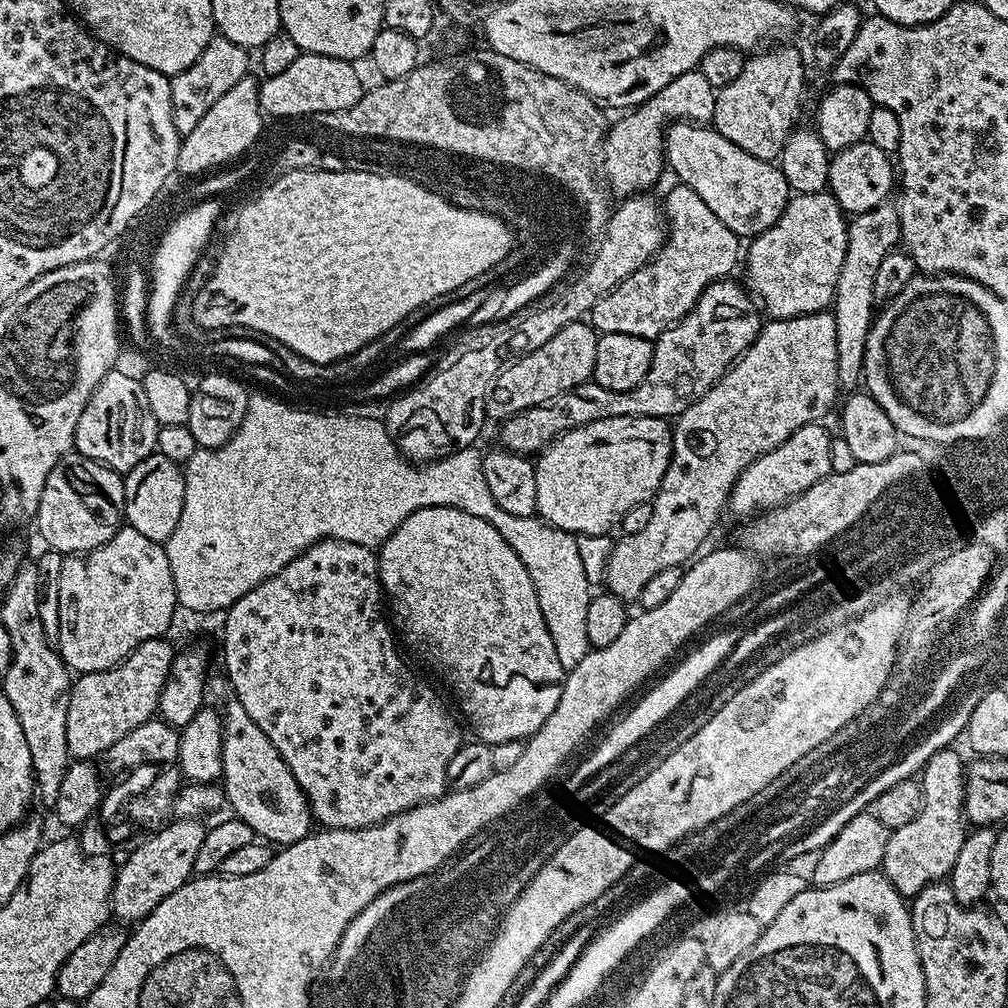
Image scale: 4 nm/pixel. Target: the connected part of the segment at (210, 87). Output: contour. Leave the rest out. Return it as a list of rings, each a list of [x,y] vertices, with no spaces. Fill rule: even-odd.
[[[217,34],[212,37],[206,50],[198,54],[198,62],[194,62],[194,66],[171,77],[170,106],[174,114],[174,130],[178,130],[181,137],[190,134],[190,130],[198,126],[206,110],[210,110],[210,106],[214,106],[214,102],[218,102],[222,94],[227,94],[237,82],[242,82],[242,78],[249,75],[248,56],[250,56],[249,49],[238,46],[238,42],[230,42],[230,38]]]

